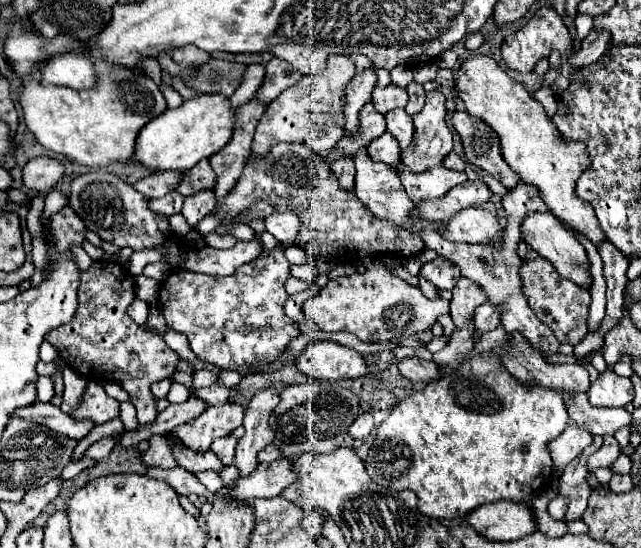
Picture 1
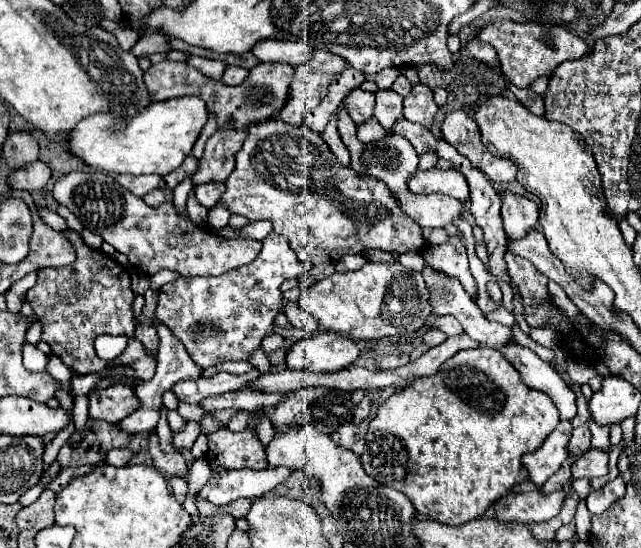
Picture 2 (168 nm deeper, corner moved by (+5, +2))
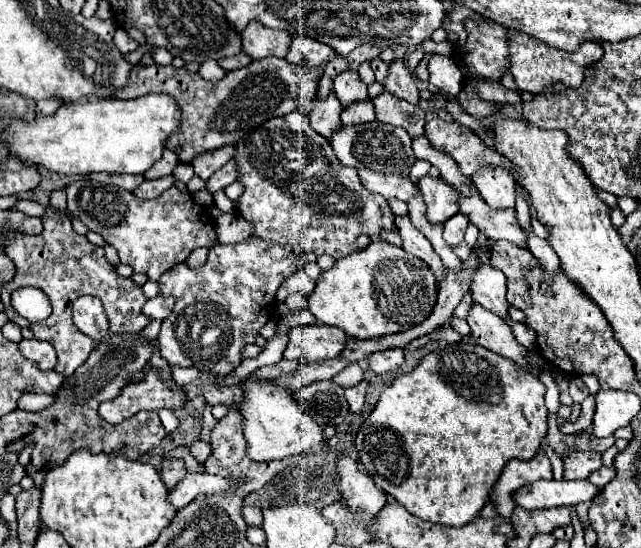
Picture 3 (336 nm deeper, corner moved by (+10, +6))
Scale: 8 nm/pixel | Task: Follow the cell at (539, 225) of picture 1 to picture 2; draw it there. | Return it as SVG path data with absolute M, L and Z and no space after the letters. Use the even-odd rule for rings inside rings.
M503 193L501 197L503 197L501 217L503 217L503 227L507 237L521 239L531 229L537 227L537 219L539 219L537 203L513 193Z

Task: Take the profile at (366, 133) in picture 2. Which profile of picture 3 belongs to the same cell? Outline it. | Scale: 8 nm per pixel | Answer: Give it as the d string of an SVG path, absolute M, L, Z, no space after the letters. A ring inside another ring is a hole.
M370 99L366 101L354 101L346 105L340 113L340 119L344 125L356 125L356 123L368 123L374 121L374 105Z

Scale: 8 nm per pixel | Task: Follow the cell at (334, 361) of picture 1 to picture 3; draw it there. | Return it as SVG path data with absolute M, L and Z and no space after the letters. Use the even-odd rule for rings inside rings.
M306 325L290 331L284 357L300 361L304 365L316 363L340 355L344 345L346 333L342 329L330 325Z

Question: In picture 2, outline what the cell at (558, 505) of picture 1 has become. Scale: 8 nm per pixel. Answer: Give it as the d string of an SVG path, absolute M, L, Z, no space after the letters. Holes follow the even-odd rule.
M569 455L567 457L567 461L561 465L561 469L541 487L543 489L543 493L553 493L553 491L559 491L559 489L563 489L563 485L571 479L571 465L573 465L573 457Z

